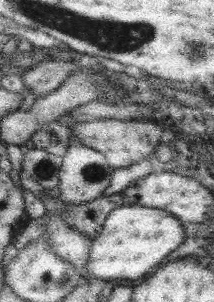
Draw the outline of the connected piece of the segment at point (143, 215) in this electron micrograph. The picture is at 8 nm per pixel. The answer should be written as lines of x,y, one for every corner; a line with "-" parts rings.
139,205
117,207
108,214
102,231
91,242
86,281
97,277
107,281
131,279
139,282
142,275
154,271
183,241
183,224
170,212

